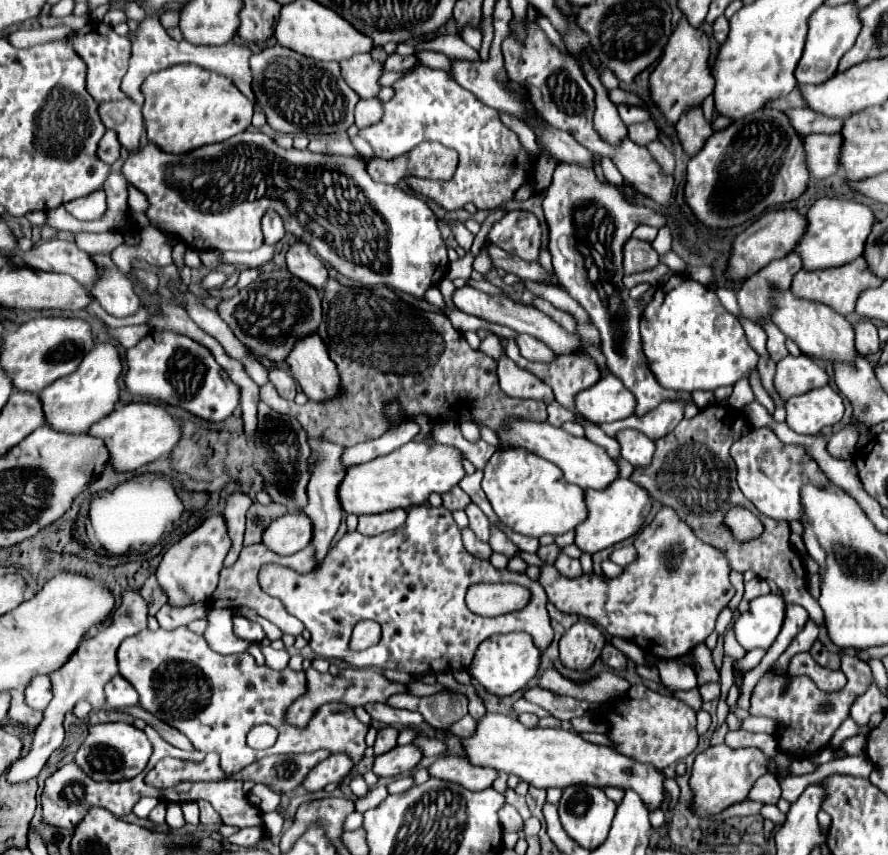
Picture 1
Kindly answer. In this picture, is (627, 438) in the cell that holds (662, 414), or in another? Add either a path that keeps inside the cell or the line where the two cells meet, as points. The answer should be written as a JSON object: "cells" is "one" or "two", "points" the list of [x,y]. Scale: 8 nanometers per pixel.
{"cells":"two","points":[[615,438],[615,435],[621,429],[631,428],[644,433],[649,439],[654,440]]}

